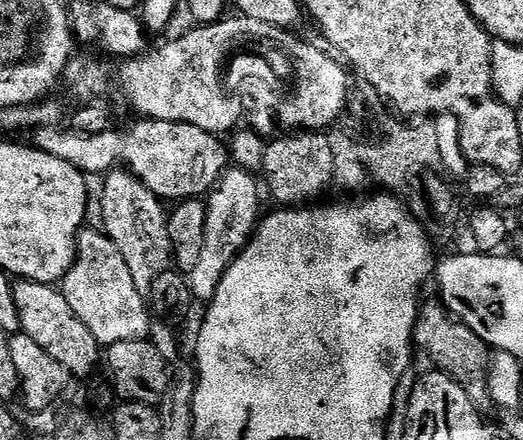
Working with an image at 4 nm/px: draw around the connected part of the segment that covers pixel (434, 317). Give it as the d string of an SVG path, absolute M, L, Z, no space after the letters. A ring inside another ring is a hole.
M425 304L419 310L416 326L412 329L412 340L415 348L420 349L433 361L435 368L439 372L446 373L454 378L461 387L470 395L470 399L481 411L493 408L492 396L488 390L488 358L490 356L490 346L470 327L466 327L457 321L443 304Z

